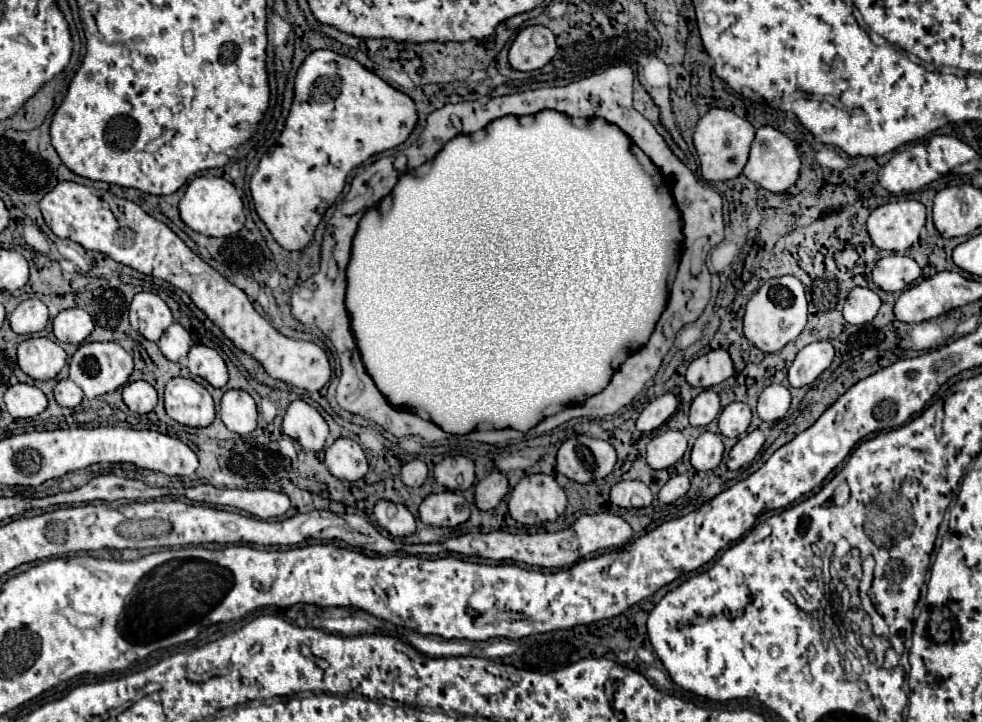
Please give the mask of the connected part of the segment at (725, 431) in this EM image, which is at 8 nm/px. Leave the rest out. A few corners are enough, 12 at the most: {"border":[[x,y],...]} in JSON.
{"border":[[730,403],[718,421],[724,437],[748,431],[752,411]]}

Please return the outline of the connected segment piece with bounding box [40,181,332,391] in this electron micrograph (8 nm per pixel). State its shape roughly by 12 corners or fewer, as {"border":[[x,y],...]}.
{"border":[[62,181],[40,201],[60,239],[164,279],[264,371],[318,391],[312,341],[246,293],[136,203]]}

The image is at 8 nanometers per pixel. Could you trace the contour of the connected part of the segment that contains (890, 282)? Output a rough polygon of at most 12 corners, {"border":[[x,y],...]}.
{"border":[[888,255],[872,269],[884,291],[902,291],[920,277],[912,257]]}

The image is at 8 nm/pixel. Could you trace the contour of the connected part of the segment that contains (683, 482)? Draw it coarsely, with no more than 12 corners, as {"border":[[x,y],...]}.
{"border":[[674,475],[658,493],[660,503],[674,503],[690,489],[686,475]]}

